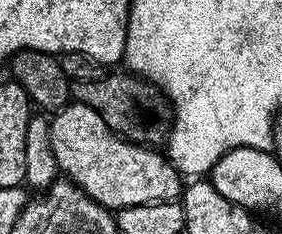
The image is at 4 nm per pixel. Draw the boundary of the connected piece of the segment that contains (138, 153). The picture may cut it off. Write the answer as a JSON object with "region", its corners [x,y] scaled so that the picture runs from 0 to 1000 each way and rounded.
{"region":[[[259,427],[241,453],[199,474],[174,526],[181,547],[181,615],[195,632],[202,722],[241,774],[262,778],[309,838],[337,850],[355,880],[383,880],[411,906],[454,880],[489,880],[525,863],[582,863],[613,855],[645,825],[649,761],[628,739],[610,692],[567,637],[493,624],[482,607],[454,607],[426,573],[408,568],[337,479],[337,462],[301,453],[291,436]]]}

